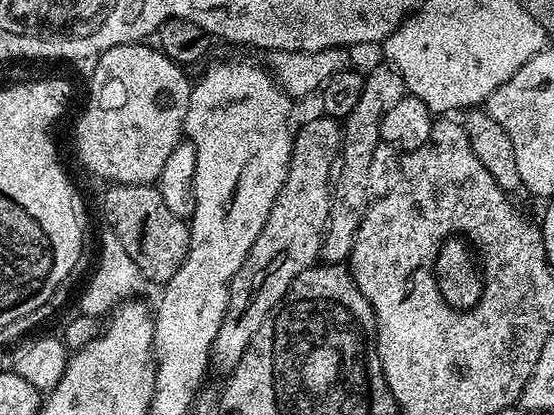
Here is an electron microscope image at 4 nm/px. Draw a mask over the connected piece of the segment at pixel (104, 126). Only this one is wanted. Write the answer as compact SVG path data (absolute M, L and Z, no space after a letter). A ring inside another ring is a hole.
M119 43L104 50L92 66L89 102L77 121L77 153L81 161L105 183L114 185L151 185L160 178L167 155L183 139L185 112L189 106L191 80L184 68L149 43Z

